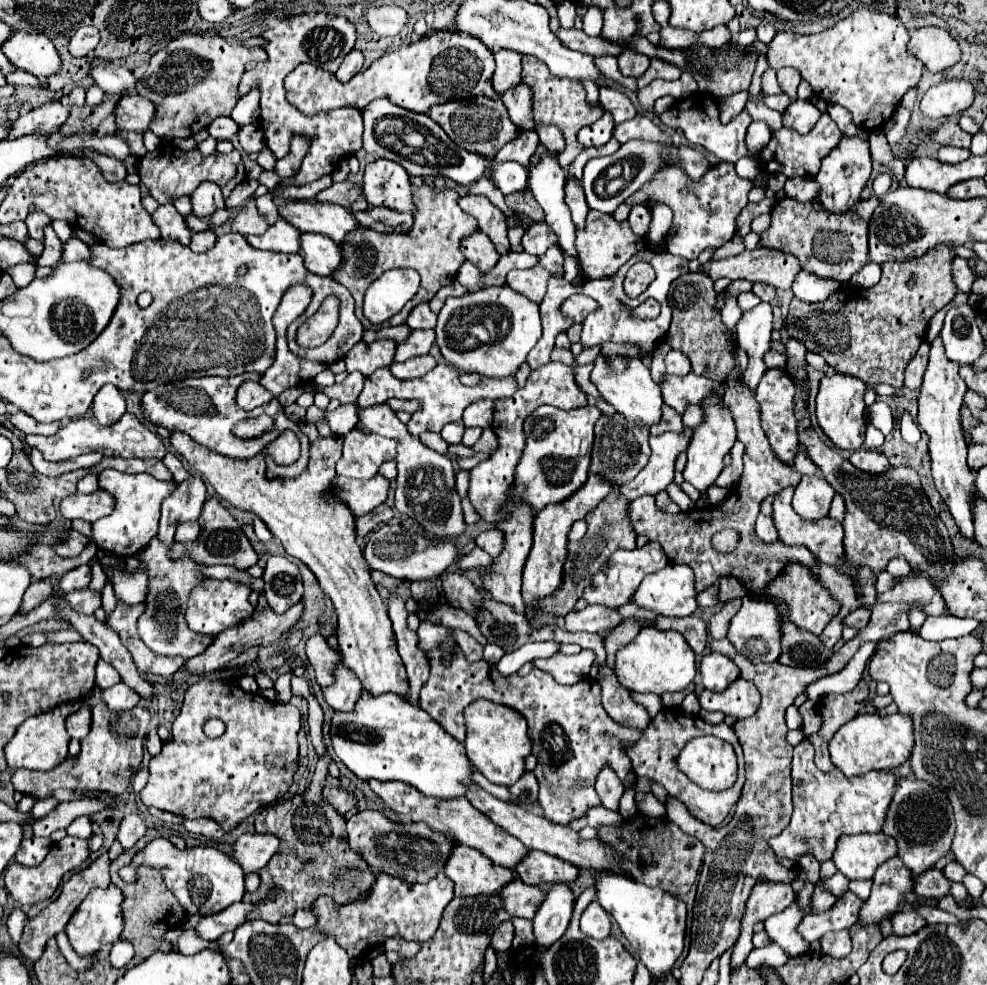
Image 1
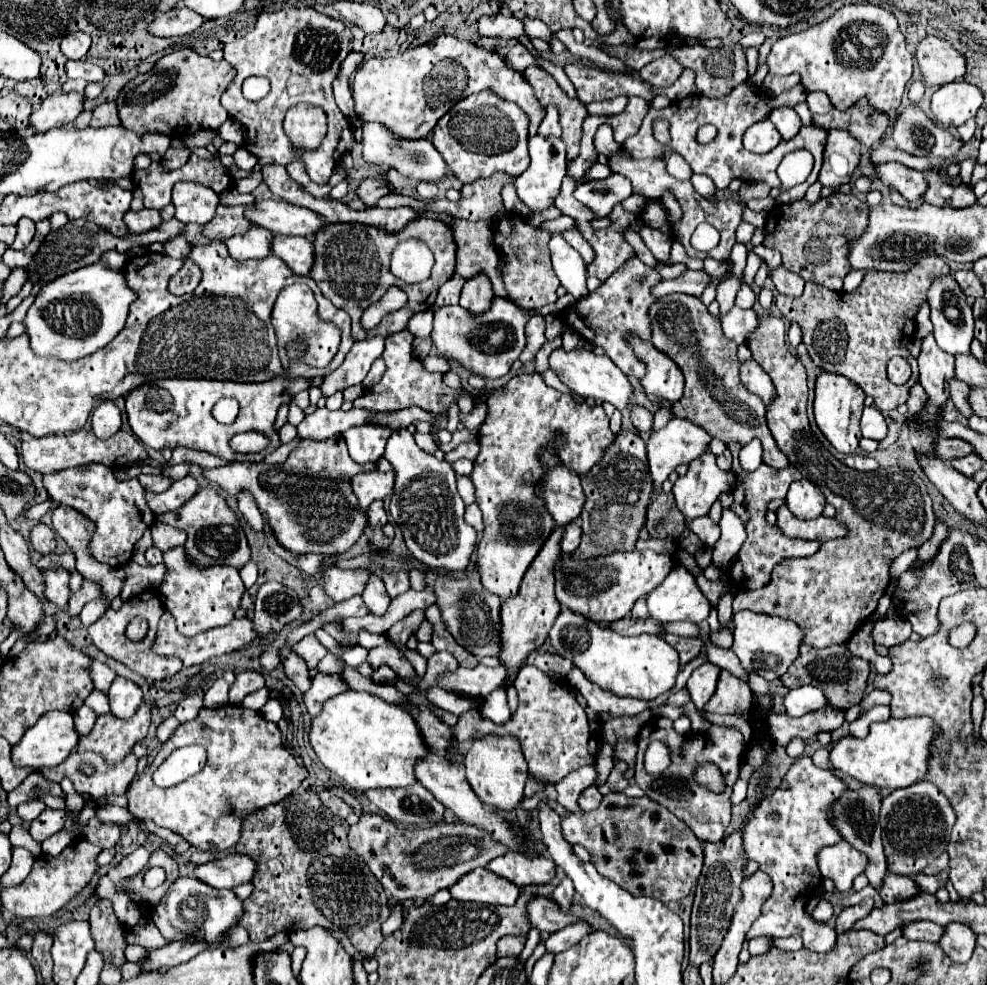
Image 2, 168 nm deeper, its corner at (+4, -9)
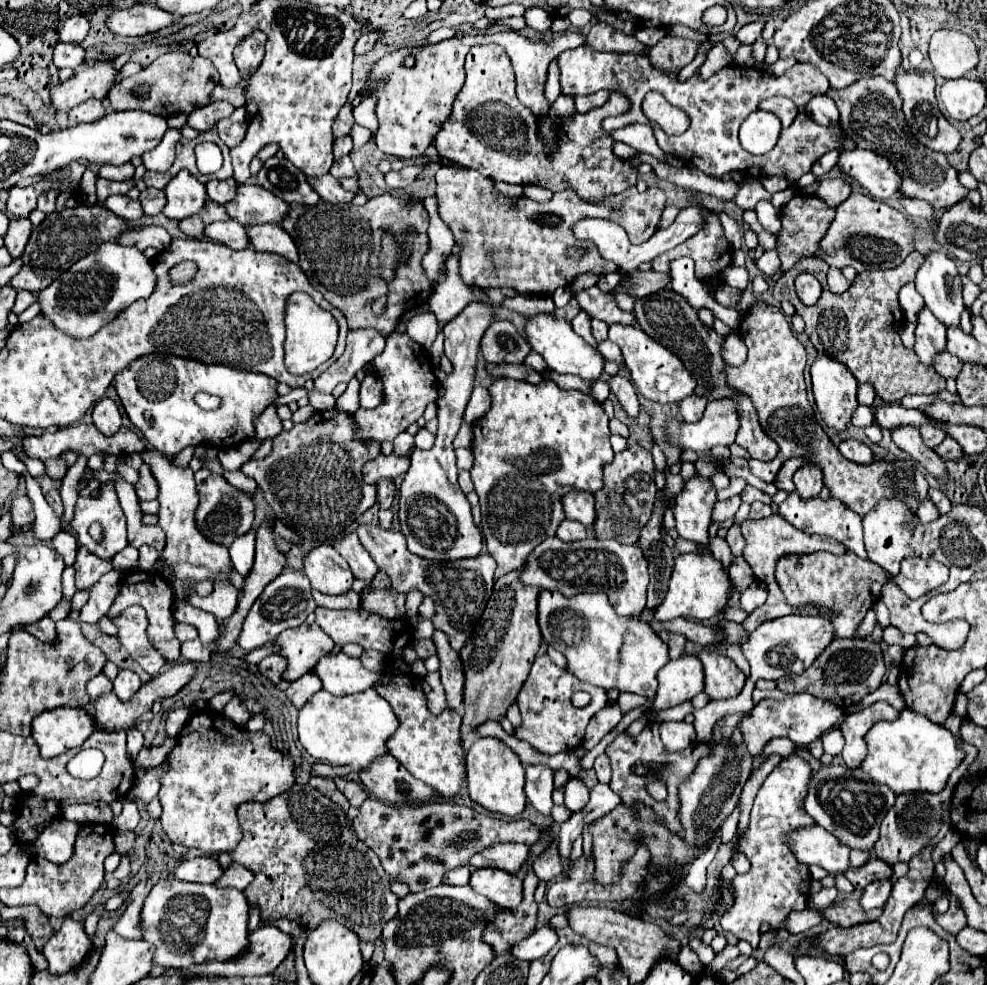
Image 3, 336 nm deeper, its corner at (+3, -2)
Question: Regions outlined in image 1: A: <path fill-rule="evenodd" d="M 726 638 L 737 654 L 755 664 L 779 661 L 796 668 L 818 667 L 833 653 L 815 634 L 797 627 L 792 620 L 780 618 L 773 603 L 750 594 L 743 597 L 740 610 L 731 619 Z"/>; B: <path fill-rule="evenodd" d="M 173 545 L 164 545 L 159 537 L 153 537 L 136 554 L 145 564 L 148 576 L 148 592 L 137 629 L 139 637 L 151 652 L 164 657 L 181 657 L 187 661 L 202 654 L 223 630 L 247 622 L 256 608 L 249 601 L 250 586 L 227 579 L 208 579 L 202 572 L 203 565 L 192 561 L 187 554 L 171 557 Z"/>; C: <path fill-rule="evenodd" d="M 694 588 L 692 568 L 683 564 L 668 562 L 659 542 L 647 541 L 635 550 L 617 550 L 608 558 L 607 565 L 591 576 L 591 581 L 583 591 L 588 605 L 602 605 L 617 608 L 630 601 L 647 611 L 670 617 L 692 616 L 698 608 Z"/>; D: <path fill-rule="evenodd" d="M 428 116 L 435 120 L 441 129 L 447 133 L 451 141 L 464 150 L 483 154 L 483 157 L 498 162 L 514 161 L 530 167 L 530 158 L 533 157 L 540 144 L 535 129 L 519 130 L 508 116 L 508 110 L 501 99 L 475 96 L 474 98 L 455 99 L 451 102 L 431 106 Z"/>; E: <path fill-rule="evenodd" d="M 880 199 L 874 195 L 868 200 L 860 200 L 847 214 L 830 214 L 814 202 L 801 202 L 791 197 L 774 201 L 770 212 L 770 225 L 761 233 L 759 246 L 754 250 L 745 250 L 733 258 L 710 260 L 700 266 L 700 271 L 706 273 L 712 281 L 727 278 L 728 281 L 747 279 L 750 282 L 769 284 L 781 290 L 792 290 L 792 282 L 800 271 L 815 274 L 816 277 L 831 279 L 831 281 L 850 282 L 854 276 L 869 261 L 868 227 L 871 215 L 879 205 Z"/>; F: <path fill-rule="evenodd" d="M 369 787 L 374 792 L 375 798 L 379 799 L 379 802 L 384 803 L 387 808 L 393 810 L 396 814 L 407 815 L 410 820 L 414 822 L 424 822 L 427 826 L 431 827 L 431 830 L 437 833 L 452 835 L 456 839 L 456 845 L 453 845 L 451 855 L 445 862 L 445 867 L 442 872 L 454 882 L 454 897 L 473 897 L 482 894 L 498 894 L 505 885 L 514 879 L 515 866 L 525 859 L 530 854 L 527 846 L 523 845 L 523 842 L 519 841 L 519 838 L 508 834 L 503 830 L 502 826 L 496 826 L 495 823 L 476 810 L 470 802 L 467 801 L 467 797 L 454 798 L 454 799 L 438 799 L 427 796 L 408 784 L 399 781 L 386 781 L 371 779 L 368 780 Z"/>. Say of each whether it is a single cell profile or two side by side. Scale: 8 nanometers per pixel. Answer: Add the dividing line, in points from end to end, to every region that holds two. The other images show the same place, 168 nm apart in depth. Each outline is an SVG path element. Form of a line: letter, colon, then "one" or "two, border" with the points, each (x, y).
A: two, border (783, 620), (780, 627), (780, 653), (777, 658), (778, 660)
B: two, border (207, 578), (190, 591), (185, 611), (185, 621), (194, 631), (205, 633), (213, 638)
C: two, border (669, 563), (657, 571), (649, 573), (637, 586), (630, 600)
D: two, border (519, 130), (506, 144), (494, 158)
E: two, border (758, 247), (765, 246), (770, 249), (791, 253), (798, 260), (802, 270)
F: two, border (457, 844), (474, 847), (494, 863), (513, 869)

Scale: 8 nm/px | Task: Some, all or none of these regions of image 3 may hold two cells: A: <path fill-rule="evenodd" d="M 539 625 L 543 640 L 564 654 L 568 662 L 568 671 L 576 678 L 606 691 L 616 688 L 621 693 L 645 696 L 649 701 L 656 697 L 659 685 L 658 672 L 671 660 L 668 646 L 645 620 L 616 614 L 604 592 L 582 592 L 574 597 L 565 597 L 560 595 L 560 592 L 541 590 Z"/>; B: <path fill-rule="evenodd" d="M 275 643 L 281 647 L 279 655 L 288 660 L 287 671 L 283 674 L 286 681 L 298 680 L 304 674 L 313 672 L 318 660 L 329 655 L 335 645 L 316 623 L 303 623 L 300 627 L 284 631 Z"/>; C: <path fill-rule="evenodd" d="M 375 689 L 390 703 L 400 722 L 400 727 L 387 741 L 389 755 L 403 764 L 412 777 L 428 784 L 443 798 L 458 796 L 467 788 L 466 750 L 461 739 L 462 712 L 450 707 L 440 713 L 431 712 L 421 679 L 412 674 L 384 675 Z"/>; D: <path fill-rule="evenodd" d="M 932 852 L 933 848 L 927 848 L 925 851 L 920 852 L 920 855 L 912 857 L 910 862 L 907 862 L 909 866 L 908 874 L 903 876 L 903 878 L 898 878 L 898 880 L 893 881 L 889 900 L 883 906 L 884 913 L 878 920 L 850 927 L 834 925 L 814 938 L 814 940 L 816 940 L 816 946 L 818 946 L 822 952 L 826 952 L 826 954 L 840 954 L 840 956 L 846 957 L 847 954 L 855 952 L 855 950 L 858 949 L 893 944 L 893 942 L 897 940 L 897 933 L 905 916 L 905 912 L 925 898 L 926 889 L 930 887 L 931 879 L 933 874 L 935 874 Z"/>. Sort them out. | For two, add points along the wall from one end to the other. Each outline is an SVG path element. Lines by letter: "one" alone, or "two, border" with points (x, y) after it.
A: one
B: one
C: one
D: one

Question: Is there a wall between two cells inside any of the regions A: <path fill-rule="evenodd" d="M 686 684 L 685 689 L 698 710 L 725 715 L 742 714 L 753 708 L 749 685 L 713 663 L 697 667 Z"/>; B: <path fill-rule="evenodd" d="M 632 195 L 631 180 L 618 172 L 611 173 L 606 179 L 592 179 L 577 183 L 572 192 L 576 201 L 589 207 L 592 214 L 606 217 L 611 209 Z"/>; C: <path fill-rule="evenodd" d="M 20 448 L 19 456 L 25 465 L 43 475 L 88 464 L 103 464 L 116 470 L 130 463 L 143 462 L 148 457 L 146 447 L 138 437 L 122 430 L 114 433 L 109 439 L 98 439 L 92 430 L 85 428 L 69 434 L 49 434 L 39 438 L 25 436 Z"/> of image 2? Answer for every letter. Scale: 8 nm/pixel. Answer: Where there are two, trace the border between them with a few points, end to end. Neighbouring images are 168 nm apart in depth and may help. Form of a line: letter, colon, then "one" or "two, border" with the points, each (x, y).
A: two, border (721, 669), (716, 679), (714, 692), (705, 703), (704, 708)
B: one
C: one

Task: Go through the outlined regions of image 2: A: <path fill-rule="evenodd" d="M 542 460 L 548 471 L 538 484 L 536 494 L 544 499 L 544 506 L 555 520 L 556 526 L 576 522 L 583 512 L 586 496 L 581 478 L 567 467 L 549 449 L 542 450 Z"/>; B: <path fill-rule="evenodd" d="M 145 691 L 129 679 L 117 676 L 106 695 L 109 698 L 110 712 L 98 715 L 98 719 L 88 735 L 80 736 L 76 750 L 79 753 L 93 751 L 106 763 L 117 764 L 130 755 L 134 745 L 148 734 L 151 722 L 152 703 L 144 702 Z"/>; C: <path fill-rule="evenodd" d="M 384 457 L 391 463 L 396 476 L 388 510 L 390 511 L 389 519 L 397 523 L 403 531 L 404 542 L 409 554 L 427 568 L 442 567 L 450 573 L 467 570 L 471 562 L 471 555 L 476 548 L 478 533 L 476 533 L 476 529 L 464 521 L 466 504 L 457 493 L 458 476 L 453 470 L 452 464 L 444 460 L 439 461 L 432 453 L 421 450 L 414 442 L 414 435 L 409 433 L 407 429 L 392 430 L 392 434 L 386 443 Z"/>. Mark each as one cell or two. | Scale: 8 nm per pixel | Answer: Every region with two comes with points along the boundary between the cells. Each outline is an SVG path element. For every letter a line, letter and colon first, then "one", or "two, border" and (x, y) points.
A: one
B: two, border (143, 702), (127, 718), (121, 718), (109, 712)
C: one

